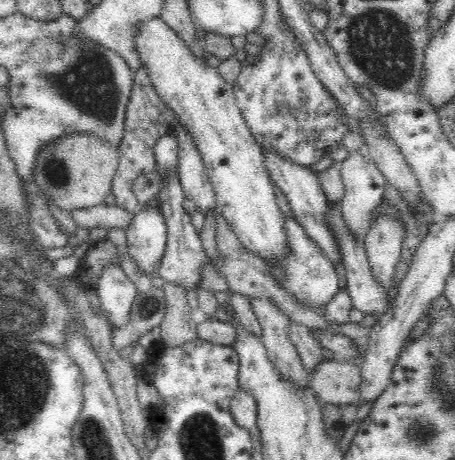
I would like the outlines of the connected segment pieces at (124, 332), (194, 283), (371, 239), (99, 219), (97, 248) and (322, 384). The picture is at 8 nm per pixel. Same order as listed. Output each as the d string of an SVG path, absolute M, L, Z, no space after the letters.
M155 287L149 292L138 292L132 304L128 326L112 331L111 342L114 350L119 352L125 347L136 345L144 332L162 323L166 313L163 299L163 290Z
M166 170L162 177L164 177L164 180L162 180L162 186L160 186L158 194L156 194L156 199L158 199L159 211L167 224L167 244L156 275L164 279L168 284L179 286L185 292L192 290L197 292L198 289L202 288L203 266L208 261L208 257L200 242L199 233L196 232L196 228L192 225L190 213L183 207L183 200L186 198L179 181L178 171Z
M380 217L371 224L368 234L363 238L370 270L383 289L392 284L404 233L400 221Z
M104 203L101 205L92 206L90 208L76 208L76 210L66 210L78 228L126 228L132 220L134 213L120 208L118 205L107 206Z
M102 238L90 245L85 258L79 260L73 278L86 291L97 291L98 282L104 274L104 269L110 265L118 265L121 268L120 262L121 257L118 255L118 247L111 239Z
M326 360L310 378L310 387L323 403L360 406L361 367L354 361Z

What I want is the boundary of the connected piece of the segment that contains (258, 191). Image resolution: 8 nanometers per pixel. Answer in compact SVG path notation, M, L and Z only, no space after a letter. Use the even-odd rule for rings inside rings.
M152 17L144 21L135 34L135 45L140 55L142 64L147 68L148 75L152 79L152 85L156 89L158 96L175 112L175 118L179 124L183 124L195 140L197 149L201 154L204 166L208 171L208 179L214 189L215 210L224 217L230 229L234 231L240 248L243 252L249 254L249 259L257 262L260 267L269 268L270 276L275 278L277 286L291 294L295 302L306 308L313 310L321 316L326 316L325 306L316 309L320 305L308 305L298 301L292 293L286 289L286 277L284 275L274 275L274 269L279 267L287 257L289 251L289 240L285 229L285 216L278 208L276 195L274 194L274 184L270 182L270 177L264 168L262 162L261 146L256 142L250 127L242 116L240 107L235 99L233 86L225 82L217 69L210 67L206 61L194 57L186 43L176 35L176 31L170 30L170 27L162 20L162 17Z

